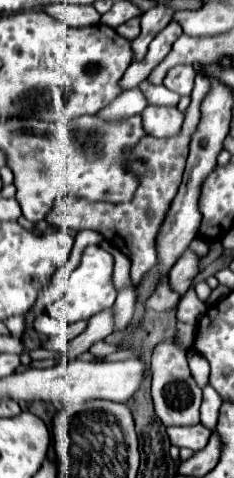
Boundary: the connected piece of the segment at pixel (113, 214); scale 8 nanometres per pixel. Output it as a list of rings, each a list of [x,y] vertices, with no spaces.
[[[196,75],[194,81],[194,91],[192,91],[192,103],[184,115],[184,125],[182,125],[182,133],[178,133],[178,137],[170,137],[170,141],[158,141],[156,137],[146,137],[146,141],[142,145],[138,145],[138,149],[134,149],[134,153],[130,155],[130,165],[134,169],[134,173],[140,173],[138,177],[142,177],[142,185],[138,191],[138,197],[134,197],[134,201],[126,203],[126,205],[114,205],[114,203],[92,203],[86,199],[74,199],[74,197],[62,197],[62,201],[58,201],[58,205],[50,211],[50,215],[46,217],[48,223],[54,223],[60,229],[94,229],[98,233],[102,233],[112,245],[116,245],[130,261],[132,261],[132,269],[130,269],[130,279],[132,285],[138,289],[142,279],[158,265],[158,249],[156,249],[156,237],[160,231],[160,225],[164,223],[168,209],[172,205],[172,199],[178,193],[178,187],[182,183],[182,175],[184,175],[184,167],[186,167],[186,157],[190,151],[190,139],[192,133],[196,131],[198,123],[200,123],[200,105],[204,101],[204,97],[210,93],[212,89],[212,81],[206,79],[204,75]]]

